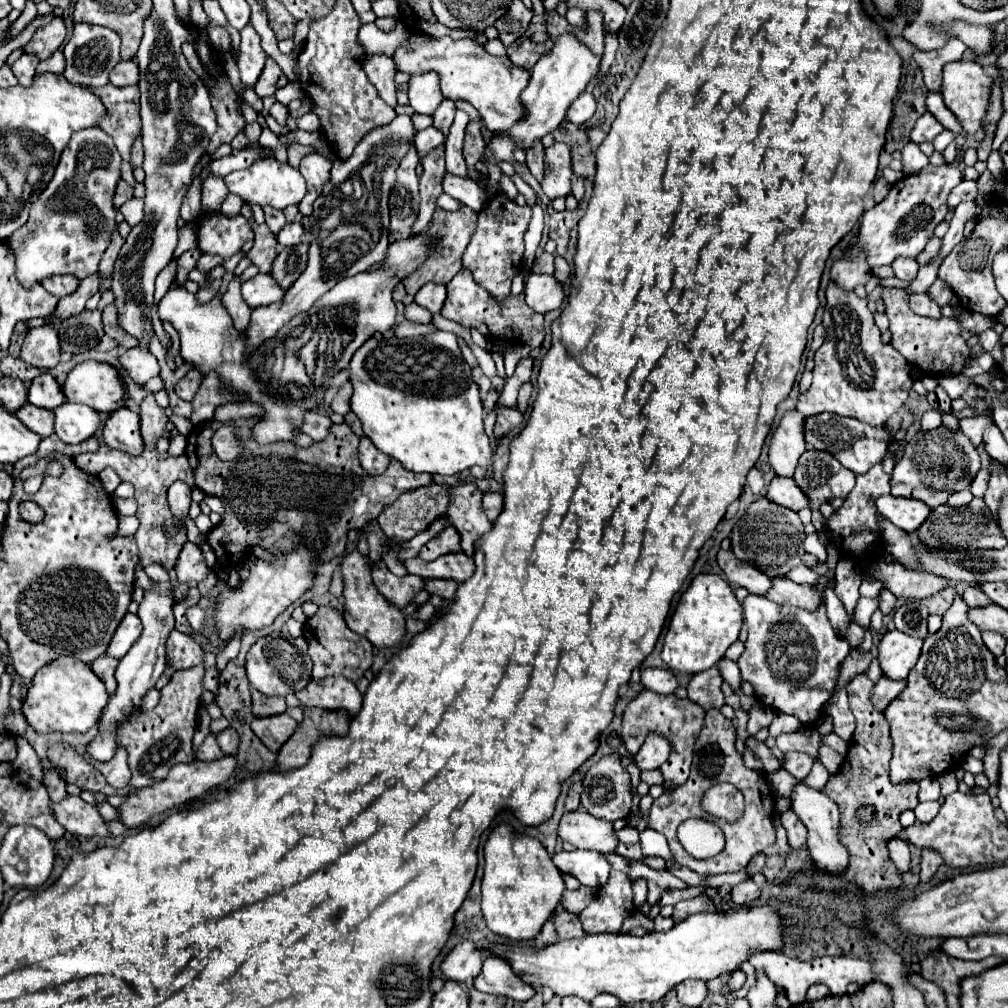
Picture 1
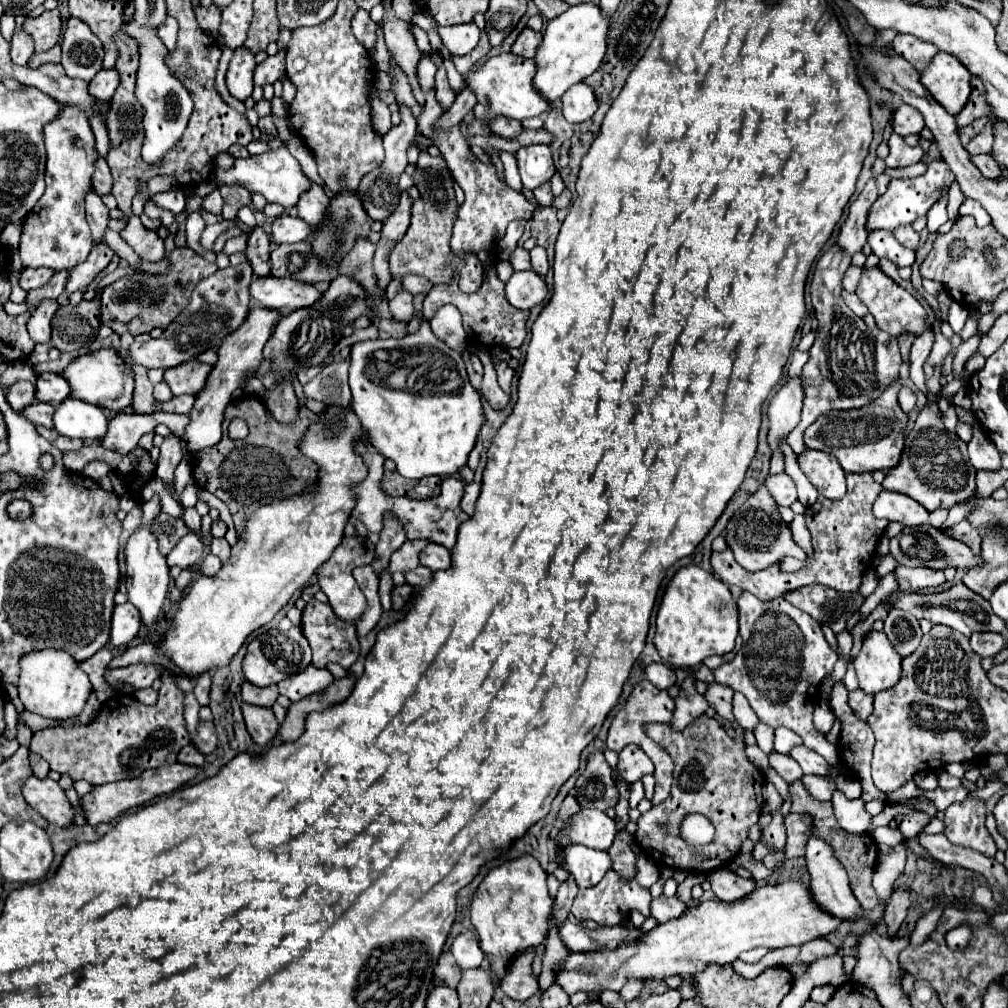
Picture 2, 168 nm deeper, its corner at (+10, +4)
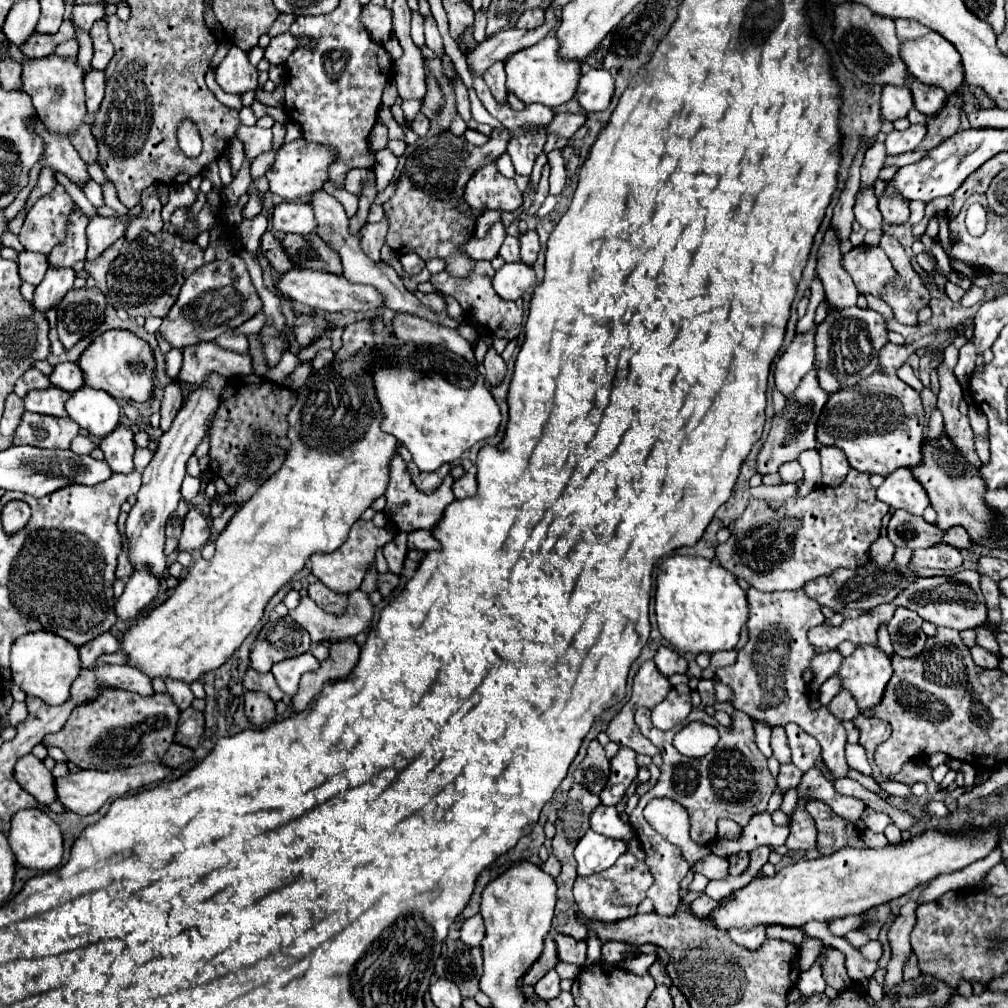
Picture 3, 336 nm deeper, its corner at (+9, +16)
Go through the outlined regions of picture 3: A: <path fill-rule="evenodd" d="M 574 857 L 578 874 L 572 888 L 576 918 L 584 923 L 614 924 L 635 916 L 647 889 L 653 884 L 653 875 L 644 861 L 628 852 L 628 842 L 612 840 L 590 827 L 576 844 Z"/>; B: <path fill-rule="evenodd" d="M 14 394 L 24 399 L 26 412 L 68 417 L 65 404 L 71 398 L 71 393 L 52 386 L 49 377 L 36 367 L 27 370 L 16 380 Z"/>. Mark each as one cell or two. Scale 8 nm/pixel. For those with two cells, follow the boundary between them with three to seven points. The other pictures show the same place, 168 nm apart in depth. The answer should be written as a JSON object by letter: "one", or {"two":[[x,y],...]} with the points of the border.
{"A":{"two":[[627,850],[606,869],[586,876],[578,876]]},"B":{"two":[[51,385],[44,388],[31,389],[24,398]]}}

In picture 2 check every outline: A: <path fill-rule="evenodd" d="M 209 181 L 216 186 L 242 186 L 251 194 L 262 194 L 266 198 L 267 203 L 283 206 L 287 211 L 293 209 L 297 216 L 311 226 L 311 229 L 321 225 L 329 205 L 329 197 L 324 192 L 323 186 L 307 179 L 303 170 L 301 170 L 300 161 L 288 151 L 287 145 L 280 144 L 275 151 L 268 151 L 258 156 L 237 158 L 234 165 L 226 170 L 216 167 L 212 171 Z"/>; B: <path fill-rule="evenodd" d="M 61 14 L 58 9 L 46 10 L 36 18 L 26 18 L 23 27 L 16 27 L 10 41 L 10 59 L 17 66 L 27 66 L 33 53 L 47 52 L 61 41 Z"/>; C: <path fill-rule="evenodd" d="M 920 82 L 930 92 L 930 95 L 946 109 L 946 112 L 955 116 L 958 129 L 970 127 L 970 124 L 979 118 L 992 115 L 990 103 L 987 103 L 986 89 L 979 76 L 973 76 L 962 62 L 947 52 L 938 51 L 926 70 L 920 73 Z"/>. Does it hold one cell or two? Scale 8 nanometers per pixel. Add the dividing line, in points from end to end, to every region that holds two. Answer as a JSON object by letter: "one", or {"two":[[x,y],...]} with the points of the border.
{"A":{"two":[[309,180],[308,188],[297,199],[294,208]]},"B":{"two":[[23,27],[33,39],[35,52]]},"C":{"two":[[973,76],[969,80],[971,86],[969,98],[956,116]]}}

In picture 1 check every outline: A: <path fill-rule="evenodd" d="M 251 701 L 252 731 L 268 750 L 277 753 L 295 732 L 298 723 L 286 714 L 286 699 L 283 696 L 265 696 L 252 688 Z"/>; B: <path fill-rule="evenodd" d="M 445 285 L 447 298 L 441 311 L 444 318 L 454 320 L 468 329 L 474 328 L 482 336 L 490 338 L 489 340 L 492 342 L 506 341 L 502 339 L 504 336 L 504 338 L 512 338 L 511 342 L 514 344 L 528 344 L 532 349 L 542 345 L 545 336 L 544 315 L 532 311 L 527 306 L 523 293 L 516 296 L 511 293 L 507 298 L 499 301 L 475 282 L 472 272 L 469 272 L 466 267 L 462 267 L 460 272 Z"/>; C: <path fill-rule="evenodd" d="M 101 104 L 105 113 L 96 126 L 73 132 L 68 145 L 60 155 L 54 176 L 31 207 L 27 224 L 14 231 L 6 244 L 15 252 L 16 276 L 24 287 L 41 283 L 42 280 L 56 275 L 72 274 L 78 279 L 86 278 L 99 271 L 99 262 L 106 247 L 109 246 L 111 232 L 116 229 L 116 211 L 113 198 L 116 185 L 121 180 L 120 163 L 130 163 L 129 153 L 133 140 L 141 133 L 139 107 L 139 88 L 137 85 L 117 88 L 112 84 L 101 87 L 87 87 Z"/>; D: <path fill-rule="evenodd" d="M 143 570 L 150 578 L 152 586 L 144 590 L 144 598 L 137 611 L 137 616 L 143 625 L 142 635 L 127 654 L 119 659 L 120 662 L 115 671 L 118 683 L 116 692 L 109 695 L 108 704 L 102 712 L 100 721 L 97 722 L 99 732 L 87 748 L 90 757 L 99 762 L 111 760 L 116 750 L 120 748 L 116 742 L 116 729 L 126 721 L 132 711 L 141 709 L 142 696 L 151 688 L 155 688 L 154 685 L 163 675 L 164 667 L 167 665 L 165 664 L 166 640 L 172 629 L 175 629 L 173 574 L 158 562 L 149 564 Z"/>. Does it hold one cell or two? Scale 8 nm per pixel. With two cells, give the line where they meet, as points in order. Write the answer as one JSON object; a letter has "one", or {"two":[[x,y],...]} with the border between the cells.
{"A":{"two":[[285,712],[269,715],[253,717]]},"B":"one","C":{"two":[[97,124],[112,139],[116,151],[123,160]]},"D":"one"}

